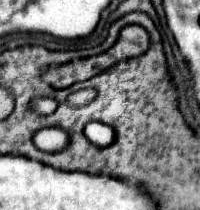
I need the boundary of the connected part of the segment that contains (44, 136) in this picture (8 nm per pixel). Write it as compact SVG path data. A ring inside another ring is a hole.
M44 128L34 134L34 142L36 142L36 146L40 146L40 150L46 150L46 152L62 150L68 144L68 134L64 134L62 130Z

